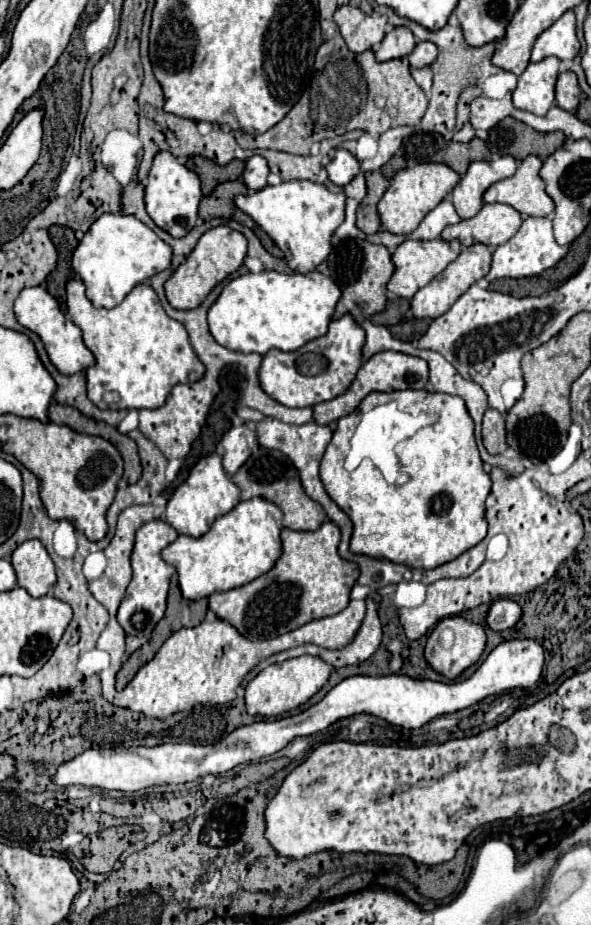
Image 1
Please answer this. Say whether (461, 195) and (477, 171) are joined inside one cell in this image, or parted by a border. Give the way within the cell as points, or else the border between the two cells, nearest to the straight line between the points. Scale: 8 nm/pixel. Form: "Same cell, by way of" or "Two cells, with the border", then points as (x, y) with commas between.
Same cell, by way of (466, 190)

